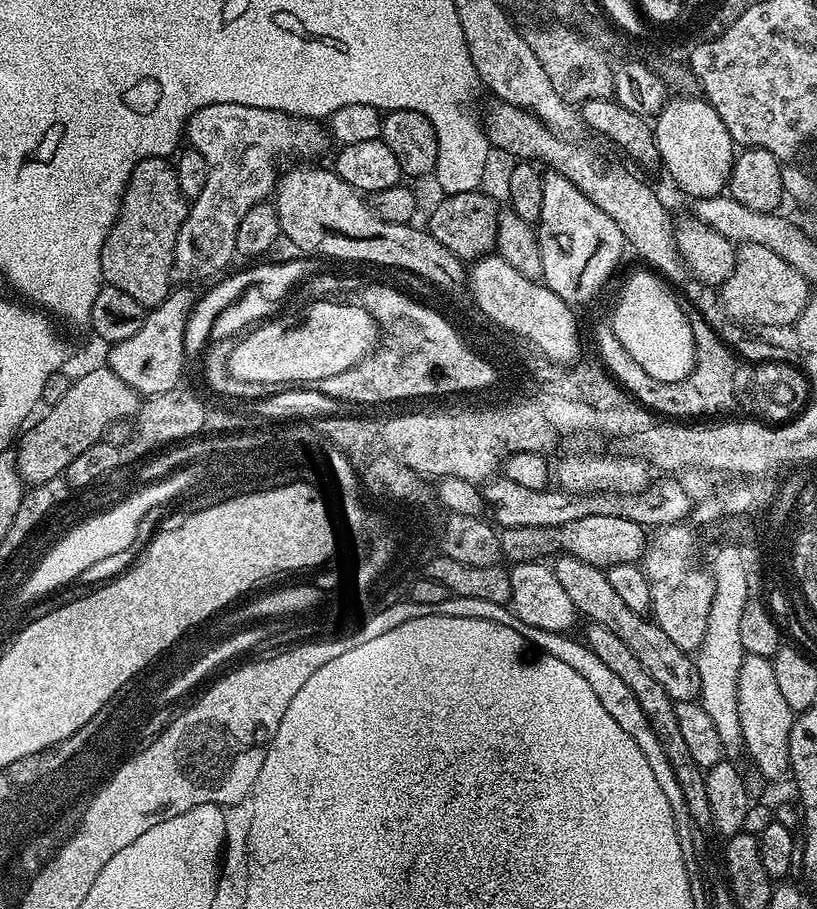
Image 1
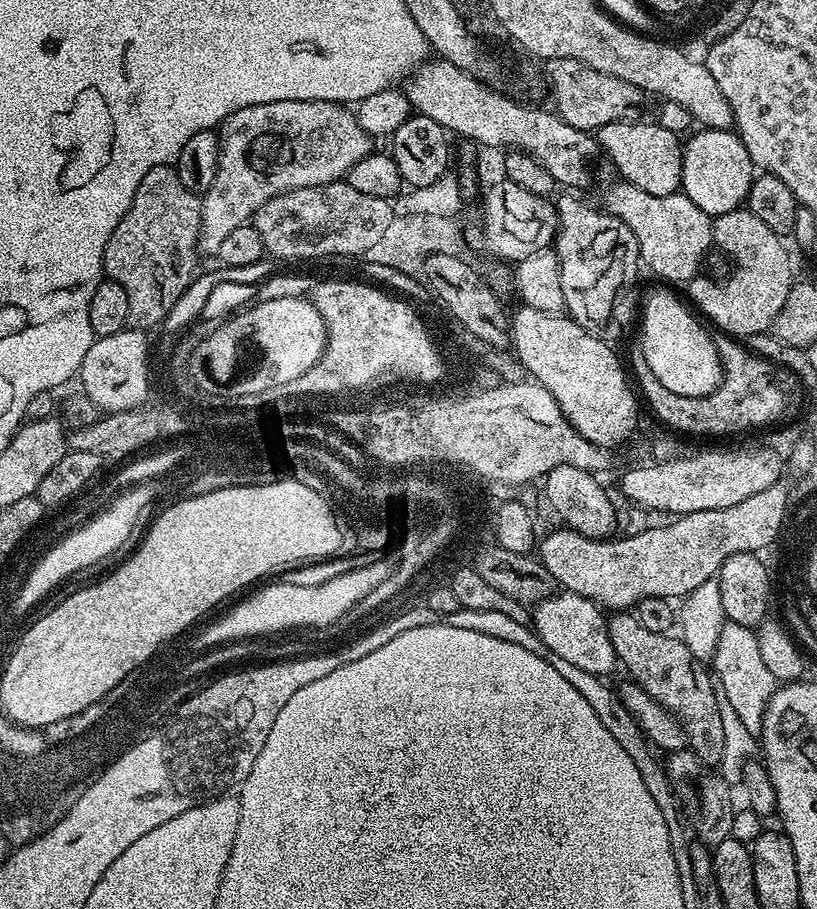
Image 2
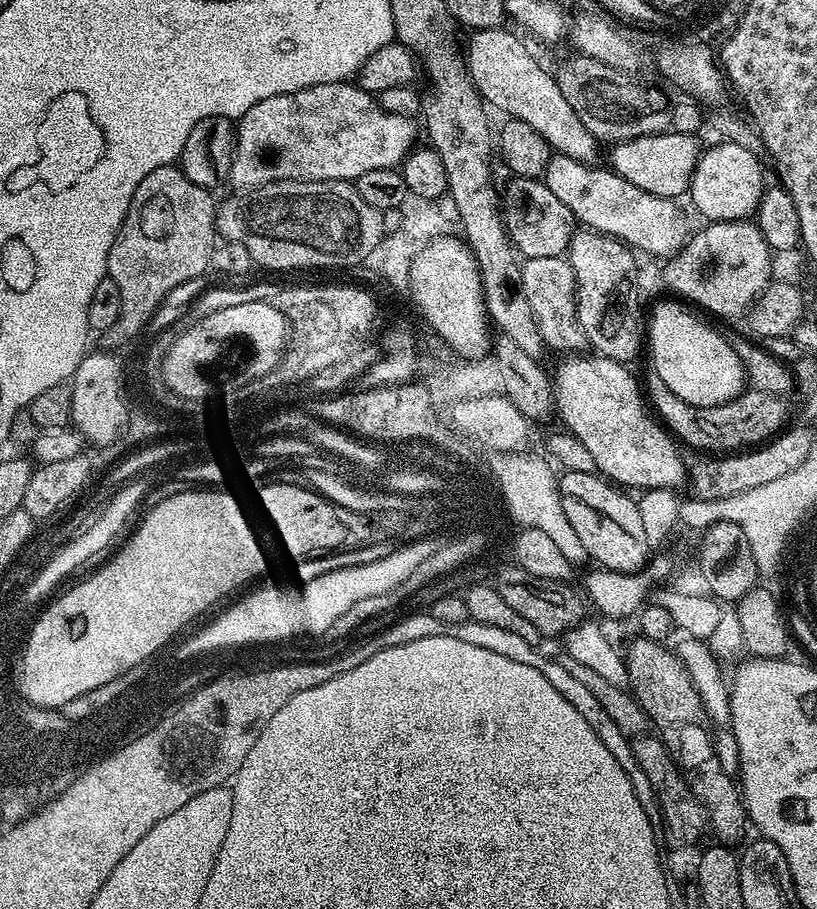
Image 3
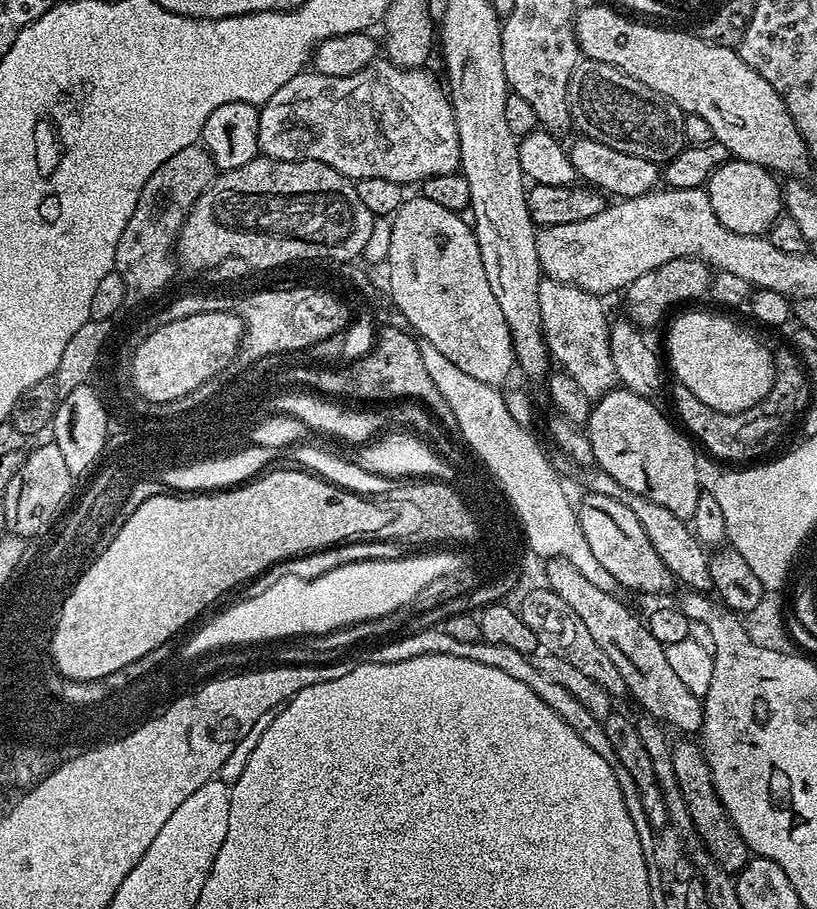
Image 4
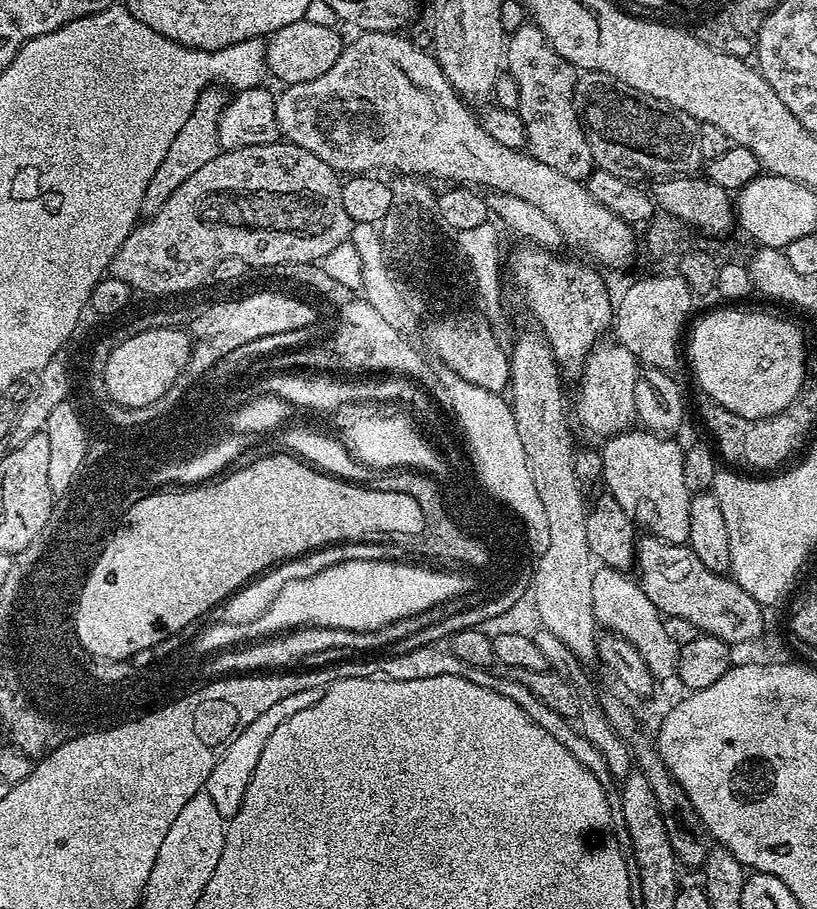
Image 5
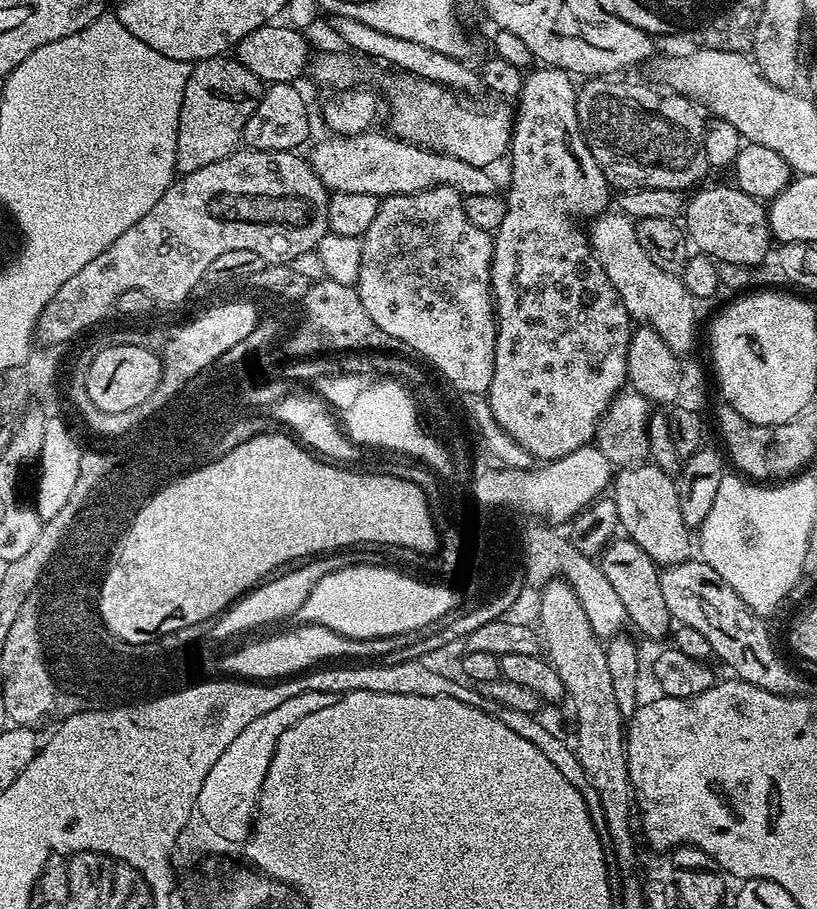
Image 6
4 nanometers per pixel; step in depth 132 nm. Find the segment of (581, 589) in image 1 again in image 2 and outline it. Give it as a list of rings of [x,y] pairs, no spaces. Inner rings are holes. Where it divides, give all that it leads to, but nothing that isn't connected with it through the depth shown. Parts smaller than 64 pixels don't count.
[[[613,611],[607,617],[607,622],[610,642],[613,643],[622,668],[624,664],[625,670],[628,671],[625,673],[635,680],[638,686],[642,686],[642,690],[646,690],[646,694],[650,694],[650,698],[654,698],[663,708],[670,710],[678,717],[684,728],[684,739],[687,747],[695,752],[701,764],[705,766],[719,765],[725,745],[725,735],[722,730],[718,698],[715,696],[714,676],[706,667],[705,661],[695,657],[679,635],[667,632],[654,634],[654,630],[646,630],[646,626],[642,626],[639,615],[633,614],[631,611]]]

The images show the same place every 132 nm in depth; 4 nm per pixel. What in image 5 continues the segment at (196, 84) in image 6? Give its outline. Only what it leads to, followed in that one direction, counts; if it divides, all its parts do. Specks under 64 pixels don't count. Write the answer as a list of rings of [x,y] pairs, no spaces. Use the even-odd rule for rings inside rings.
[[[220,86],[205,88],[190,118],[186,120],[186,126],[182,126],[174,142],[170,142],[170,150],[166,150],[166,158],[162,158],[162,166],[154,170],[154,178],[150,178],[150,186],[146,186],[142,209],[145,217],[155,214],[164,205],[166,198],[170,198],[170,194],[174,194],[174,190],[178,190],[178,186],[182,186],[182,182],[190,178],[190,174],[195,174],[200,167],[206,166],[206,162],[210,162],[221,152],[218,132],[220,116],[223,115],[226,105],[226,95],[224,96],[223,91],[225,92],[225,89]]]

